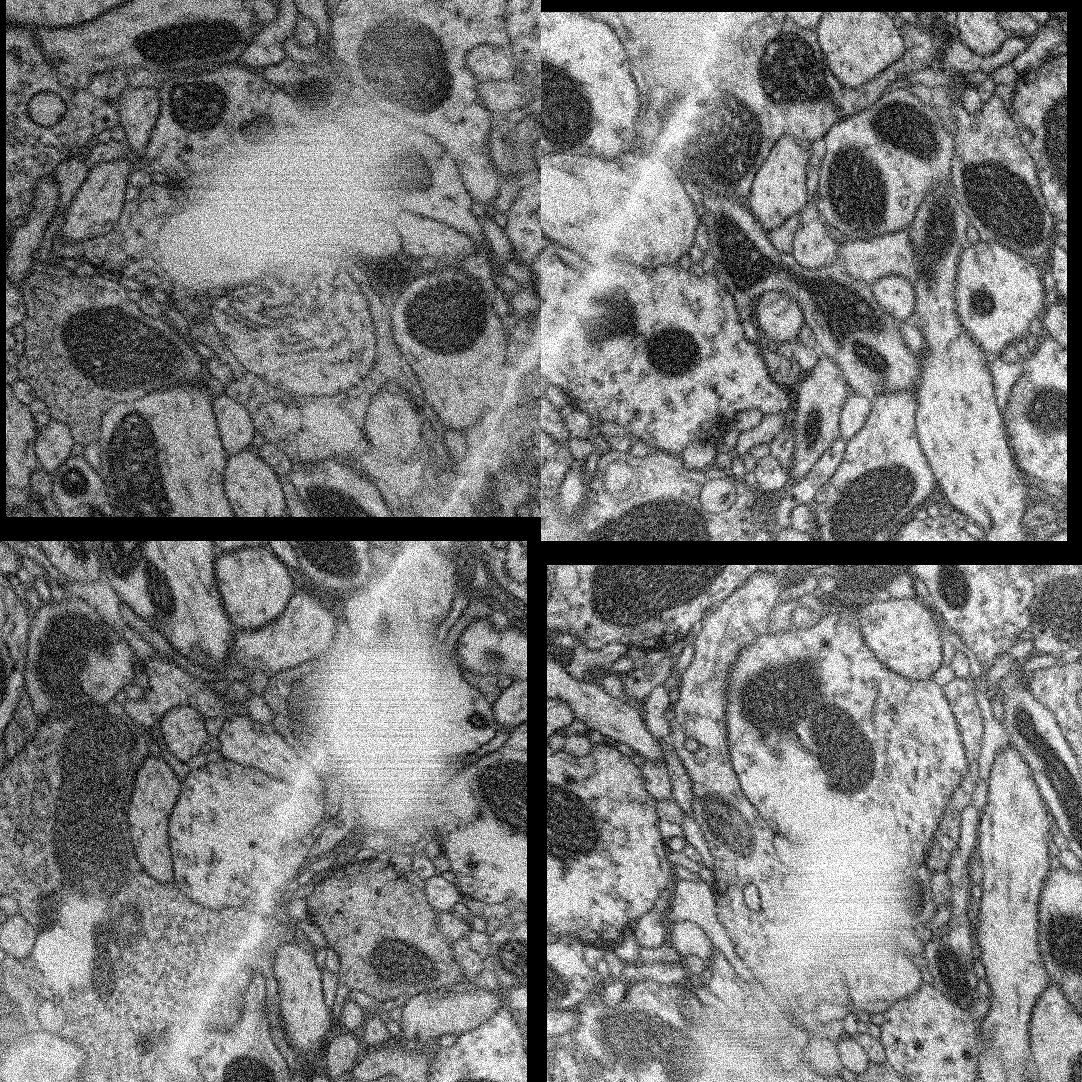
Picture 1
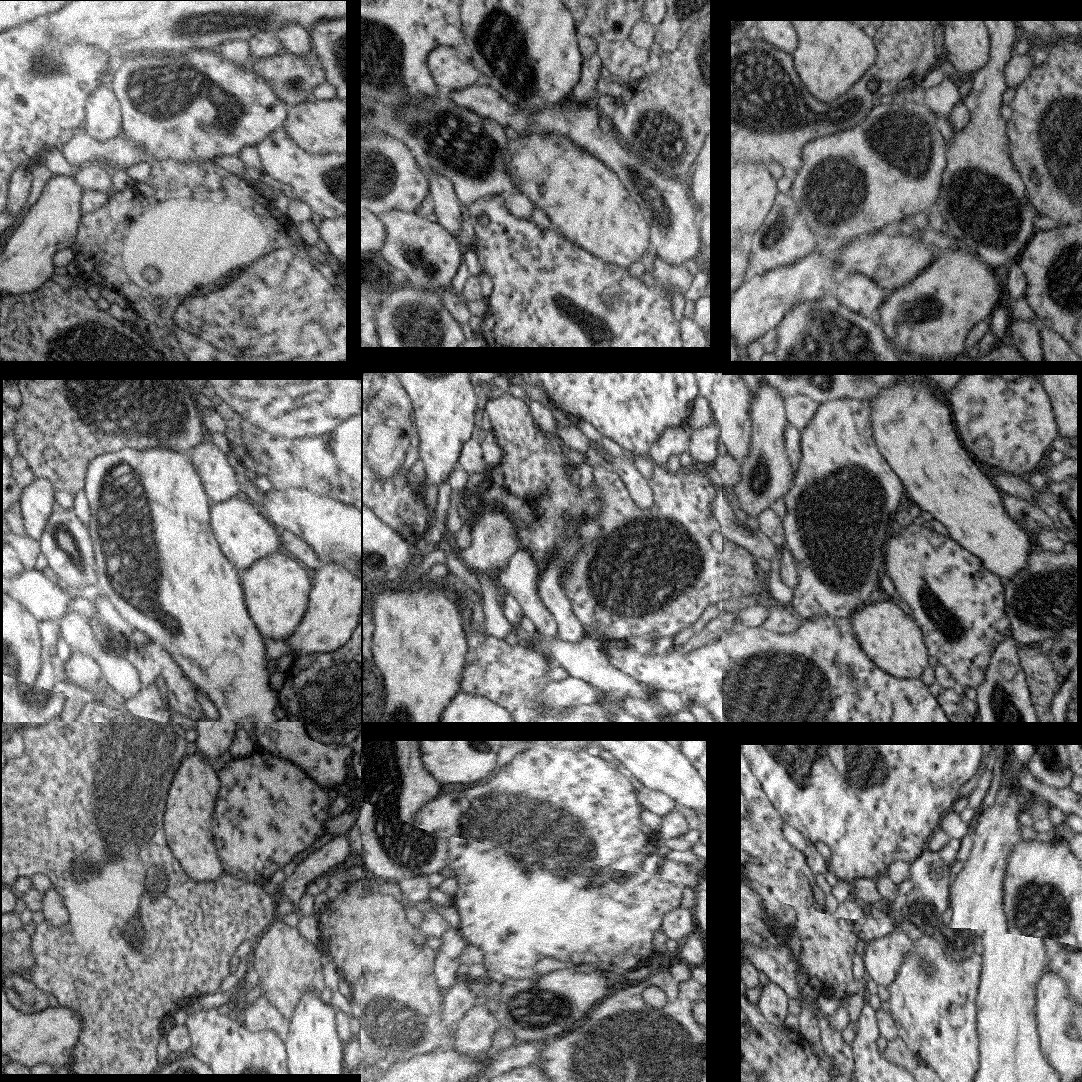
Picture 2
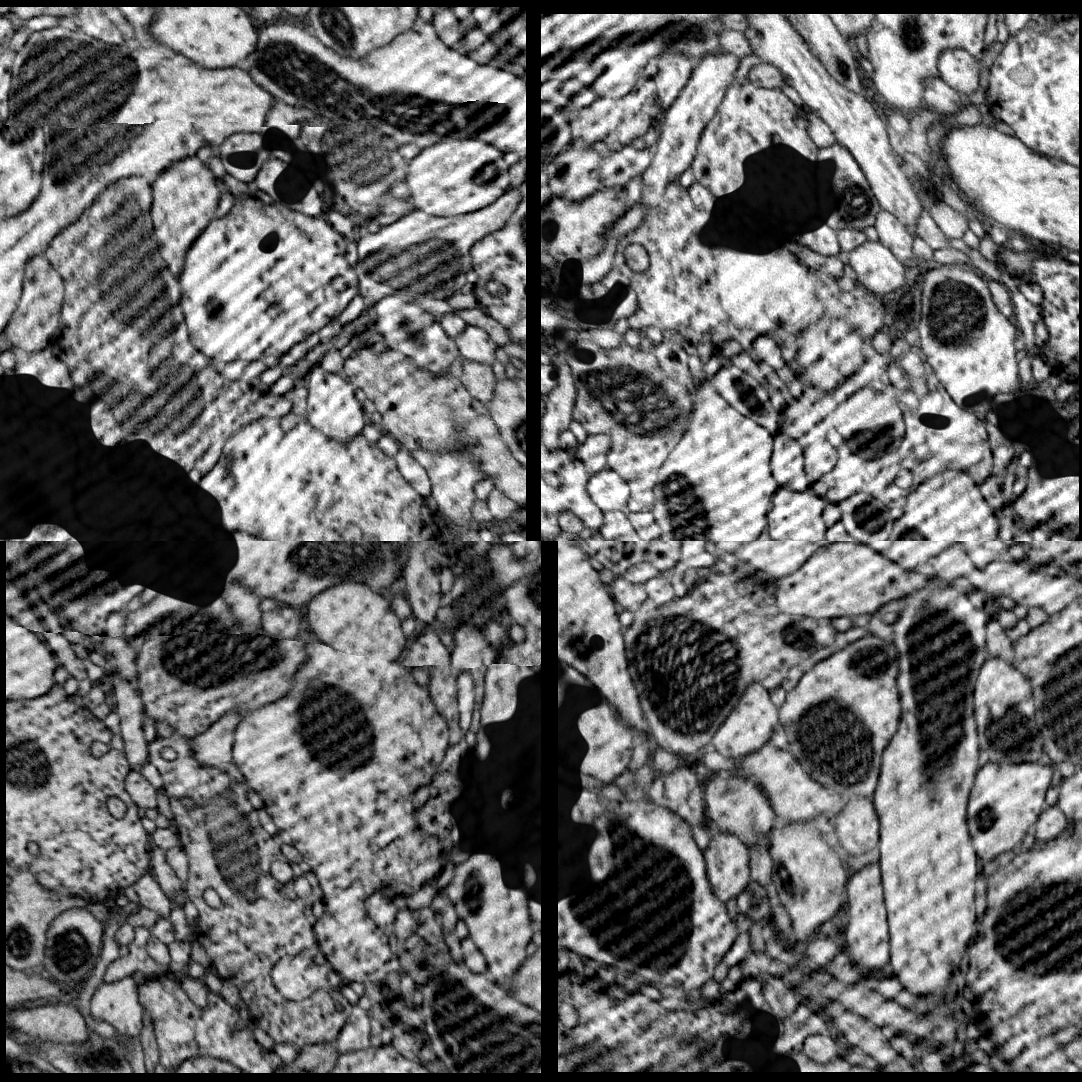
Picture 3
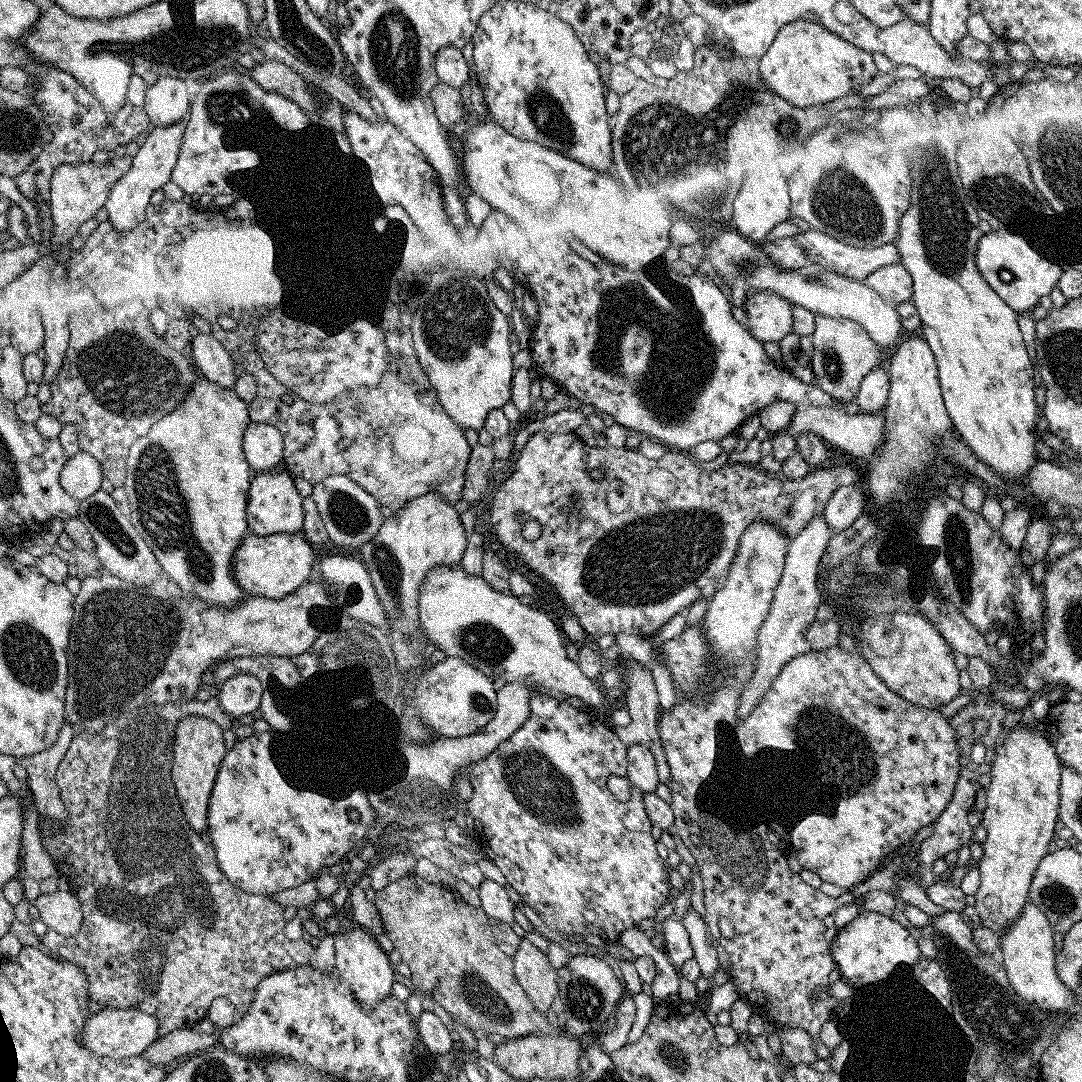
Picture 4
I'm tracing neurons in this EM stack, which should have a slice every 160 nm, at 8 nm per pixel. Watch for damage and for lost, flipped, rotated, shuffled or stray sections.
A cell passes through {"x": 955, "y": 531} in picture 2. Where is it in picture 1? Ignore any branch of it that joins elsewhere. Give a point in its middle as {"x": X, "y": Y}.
{"x": 960, "y": 429}

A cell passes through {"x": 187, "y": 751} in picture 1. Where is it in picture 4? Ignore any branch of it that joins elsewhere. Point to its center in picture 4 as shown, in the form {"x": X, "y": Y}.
{"x": 243, "y": 695}

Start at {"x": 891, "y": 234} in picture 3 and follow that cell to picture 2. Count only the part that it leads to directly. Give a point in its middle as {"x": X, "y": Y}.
{"x": 377, "y": 173}

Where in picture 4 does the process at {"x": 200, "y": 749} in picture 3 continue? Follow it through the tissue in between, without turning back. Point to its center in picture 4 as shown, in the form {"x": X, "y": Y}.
{"x": 780, "y": 639}

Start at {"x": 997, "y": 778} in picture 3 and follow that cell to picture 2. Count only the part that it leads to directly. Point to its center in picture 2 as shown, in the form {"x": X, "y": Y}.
{"x": 933, "y": 315}

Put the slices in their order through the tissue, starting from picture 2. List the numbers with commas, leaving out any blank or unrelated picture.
2, 1, 4, 3

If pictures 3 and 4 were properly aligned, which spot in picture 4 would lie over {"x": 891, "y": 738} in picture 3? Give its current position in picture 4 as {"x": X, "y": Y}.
{"x": 898, "y": 209}

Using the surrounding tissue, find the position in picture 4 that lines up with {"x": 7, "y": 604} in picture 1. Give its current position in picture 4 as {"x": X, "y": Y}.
{"x": 51, "y": 598}

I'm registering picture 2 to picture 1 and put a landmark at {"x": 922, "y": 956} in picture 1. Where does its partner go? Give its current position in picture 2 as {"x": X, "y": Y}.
{"x": 937, "y": 939}

